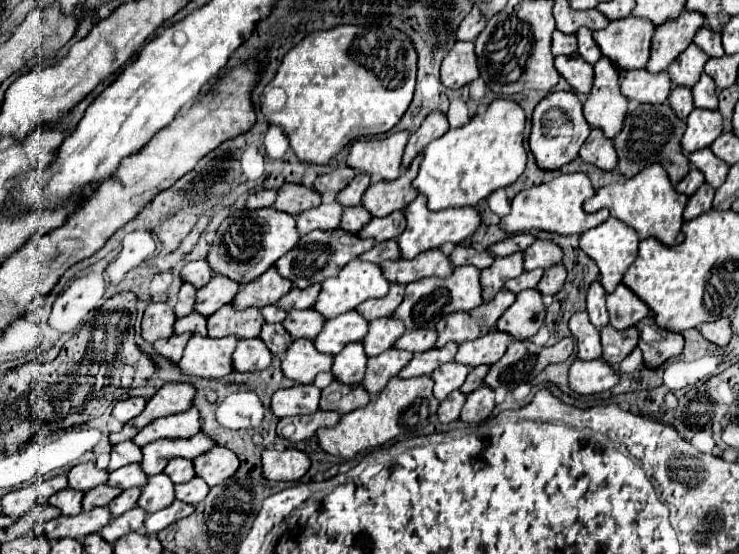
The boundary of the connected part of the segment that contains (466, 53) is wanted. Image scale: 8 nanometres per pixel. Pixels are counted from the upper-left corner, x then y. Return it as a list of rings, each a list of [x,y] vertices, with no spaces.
[[[457,41],[449,55],[441,63],[441,81],[445,87],[459,89],[473,79],[479,77],[475,43],[473,41]]]

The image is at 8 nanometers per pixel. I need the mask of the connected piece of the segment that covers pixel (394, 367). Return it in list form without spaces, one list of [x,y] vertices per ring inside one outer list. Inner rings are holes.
[[[387,349],[385,353],[371,357],[367,363],[367,373],[363,379],[363,387],[371,393],[377,395],[381,393],[381,389],[385,389],[387,381],[391,377],[395,377],[407,363],[409,359],[413,359],[413,353],[409,351],[401,351],[401,349]]]

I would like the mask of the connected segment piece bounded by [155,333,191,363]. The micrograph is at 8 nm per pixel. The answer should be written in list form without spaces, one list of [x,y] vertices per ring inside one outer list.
[[[183,333],[183,335],[173,335],[173,337],[169,337],[169,339],[155,341],[155,349],[157,349],[157,353],[161,353],[161,355],[169,357],[171,361],[179,363],[181,353],[183,353],[189,337],[191,337],[191,333]]]

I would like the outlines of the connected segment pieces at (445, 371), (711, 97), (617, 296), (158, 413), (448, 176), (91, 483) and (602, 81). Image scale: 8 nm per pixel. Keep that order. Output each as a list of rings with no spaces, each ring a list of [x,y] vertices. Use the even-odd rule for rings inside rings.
[[[457,361],[445,363],[441,367],[437,367],[437,371],[433,371],[433,379],[435,379],[435,387],[433,387],[433,395],[443,401],[451,391],[459,389],[465,381],[465,377],[469,375],[469,367],[467,365],[457,365]]]
[[[703,73],[699,83],[693,87],[693,101],[695,101],[695,107],[701,107],[701,109],[717,109],[719,105],[717,87],[713,85],[713,79],[707,73]]]
[[[617,285],[617,289],[607,295],[607,309],[611,325],[619,331],[637,325],[643,317],[649,315],[649,307],[641,301],[627,285]]]
[[[181,381],[165,383],[147,401],[147,407],[141,411],[141,415],[137,415],[133,421],[125,423],[121,431],[109,435],[111,445],[133,439],[139,429],[143,429],[157,417],[165,417],[165,415],[173,415],[173,413],[181,413],[181,411],[189,409],[189,405],[193,403],[193,397],[195,397],[195,387],[191,383],[181,383]]]
[[[497,97],[487,105],[483,115],[475,113],[467,125],[449,129],[445,135],[431,141],[431,145],[423,151],[425,157],[419,167],[419,175],[413,181],[413,187],[419,189],[419,193],[427,195],[427,205],[433,211],[477,205],[495,189],[515,183],[515,179],[525,171],[527,151],[523,129],[523,107],[511,99]]]
[[[93,461],[79,463],[69,471],[69,487],[89,491],[101,483],[107,483],[109,471],[107,469],[97,469]]]
[[[601,57],[593,69],[595,81],[589,99],[583,103],[583,113],[589,125],[599,127],[609,139],[613,139],[623,127],[629,101],[621,93],[621,73],[617,73],[605,57]]]

